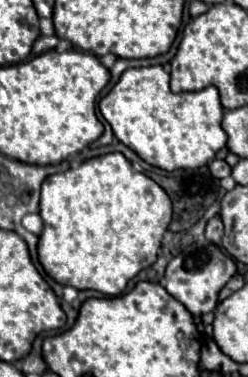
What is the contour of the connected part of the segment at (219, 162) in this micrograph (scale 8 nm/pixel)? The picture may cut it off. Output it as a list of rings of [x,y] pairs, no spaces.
[[[213,159],[213,161],[209,163],[209,171],[211,171],[211,175],[217,177],[217,179],[223,179],[223,177],[229,177],[229,175],[231,175],[231,167],[229,167],[223,159]]]

